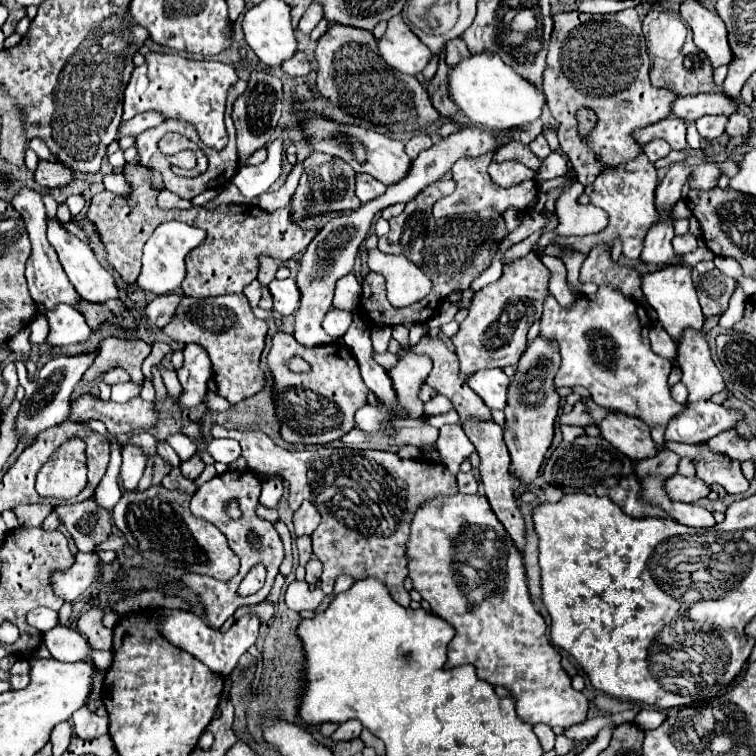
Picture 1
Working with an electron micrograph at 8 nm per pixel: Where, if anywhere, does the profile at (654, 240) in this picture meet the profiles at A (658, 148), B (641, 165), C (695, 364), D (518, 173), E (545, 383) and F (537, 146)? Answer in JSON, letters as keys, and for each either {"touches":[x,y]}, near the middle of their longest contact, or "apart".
{"A":"apart","B":{"touches":[646,233]},"C":"apart","D":"apart","E":"apart","F":"apart"}

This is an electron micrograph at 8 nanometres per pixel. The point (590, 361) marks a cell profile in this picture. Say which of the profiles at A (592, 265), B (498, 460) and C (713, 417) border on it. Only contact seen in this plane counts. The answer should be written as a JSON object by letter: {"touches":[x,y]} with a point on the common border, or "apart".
{"A":{"touches":[620,292]},"B":"apart","C":{"touches":[677,416]}}

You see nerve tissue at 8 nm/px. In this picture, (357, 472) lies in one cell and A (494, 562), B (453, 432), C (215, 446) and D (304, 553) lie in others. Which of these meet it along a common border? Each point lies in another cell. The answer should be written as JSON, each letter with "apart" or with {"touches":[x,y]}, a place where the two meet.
{"A":{"touches":[410,523]},"B":{"touches":[449,470]},"C":{"touches":[231,439]},"D":{"touches":[311,544]}}

